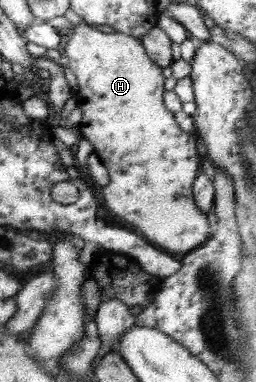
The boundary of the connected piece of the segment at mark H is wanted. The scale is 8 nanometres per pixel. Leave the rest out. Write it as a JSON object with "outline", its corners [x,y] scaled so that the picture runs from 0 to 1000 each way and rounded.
{"outline":[[[320,55],[313,63],[285,68],[277,81],[258,86],[254,110],[238,123],[246,147],[270,154],[262,175],[289,191],[301,204],[305,225],[297,236],[297,262],[309,280],[320,285],[324,301],[316,322],[309,325],[309,346],[324,361],[352,369],[363,382],[363,398],[375,408],[398,419],[398,429],[418,440],[426,450],[422,482],[398,490],[398,508],[406,513],[410,539],[422,539],[461,571],[477,571],[484,581],[531,592],[531,602],[555,607],[563,623],[613,644],[625,654],[676,665],[691,673],[715,673],[734,660],[781,644],[793,634],[805,634],[832,610],[836,589],[820,586],[813,560],[797,560],[766,539],[766,526],[754,510],[754,476],[766,471],[773,453],[785,445],[789,429],[789,390],[781,387],[781,372],[766,346],[719,346],[699,325],[688,319],[680,296],[648,285],[641,277],[633,251],[641,251],[641,199],[633,196],[633,181],[602,160],[586,157],[570,144],[555,107],[531,97],[484,89],[484,86],[406,86],[379,79],[355,65]]]}

